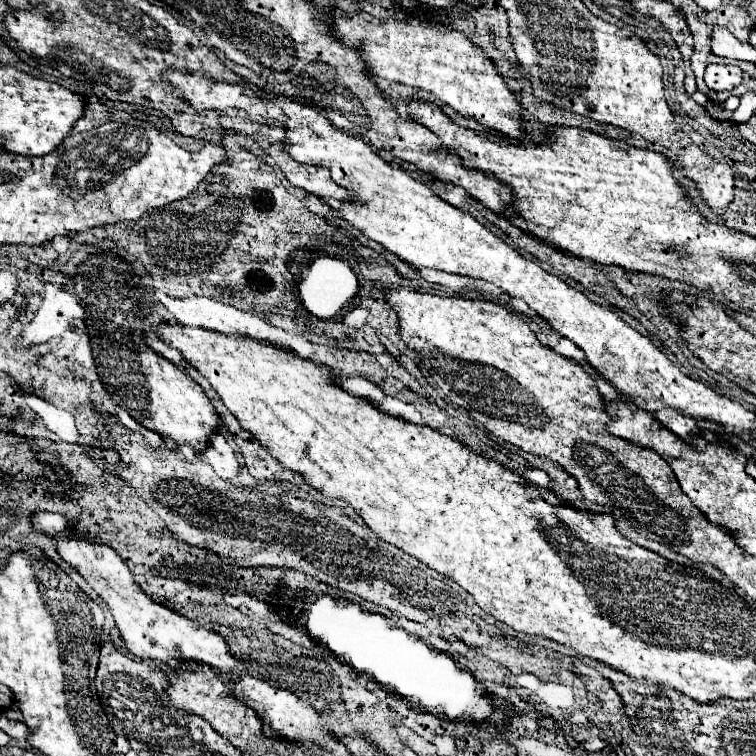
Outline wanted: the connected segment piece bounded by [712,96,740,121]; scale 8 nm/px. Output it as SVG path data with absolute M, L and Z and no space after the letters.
M730 96L724 103L723 103L723 113L719 114L718 116L712 116L716 120L719 121L727 121L730 120L729 115L735 111L740 104L740 98L736 96Z

